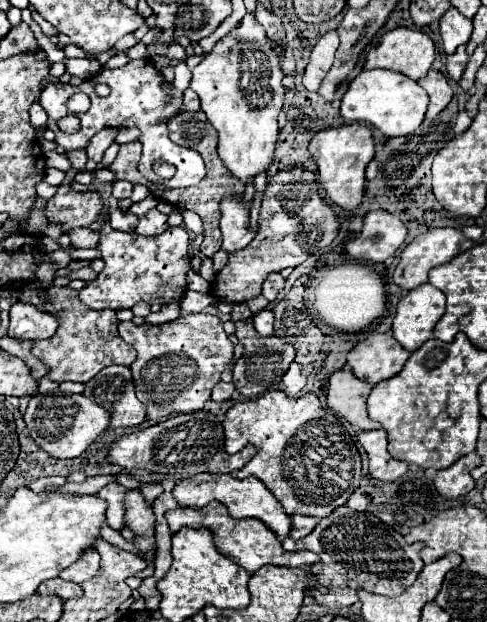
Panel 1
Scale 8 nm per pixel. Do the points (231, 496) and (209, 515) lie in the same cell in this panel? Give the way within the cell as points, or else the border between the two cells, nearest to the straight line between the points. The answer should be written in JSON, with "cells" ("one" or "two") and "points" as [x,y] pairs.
{"cells":"two","points":[[179,505],[201,508],[217,500],[217,503],[223,504],[223,507],[225,507],[233,519],[258,519],[281,539]]}

